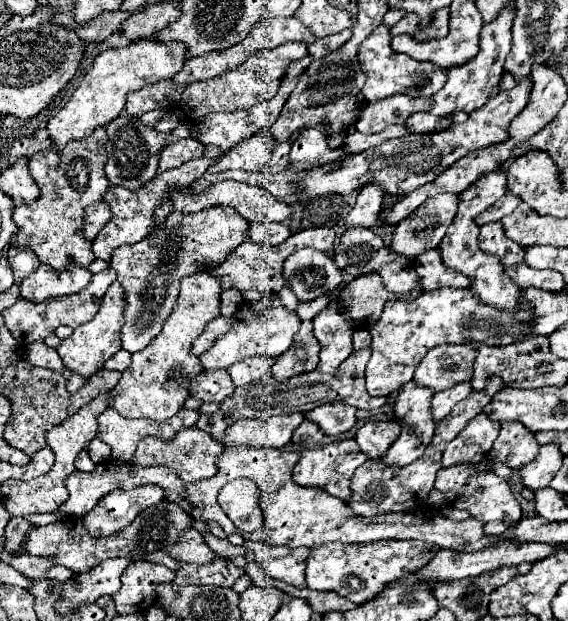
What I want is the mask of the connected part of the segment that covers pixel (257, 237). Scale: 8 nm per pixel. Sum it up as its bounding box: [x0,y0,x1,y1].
[247,223,291,245]

